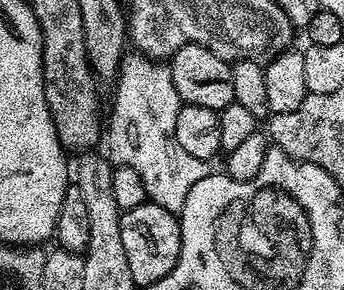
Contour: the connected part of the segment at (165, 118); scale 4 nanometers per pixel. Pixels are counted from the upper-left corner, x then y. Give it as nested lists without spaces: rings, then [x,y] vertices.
[[[132,52],[120,63],[120,73],[114,83],[116,99],[112,102],[112,119],[106,122],[107,153],[113,163],[129,166],[142,176],[142,184],[146,184],[149,199],[166,208],[171,214],[179,215],[186,204],[186,196],[190,196],[190,188],[198,184],[210,172],[207,161],[195,159],[189,152],[178,144],[175,139],[175,125],[177,123],[181,100],[174,88],[171,69],[163,61],[153,60],[139,52]]]

